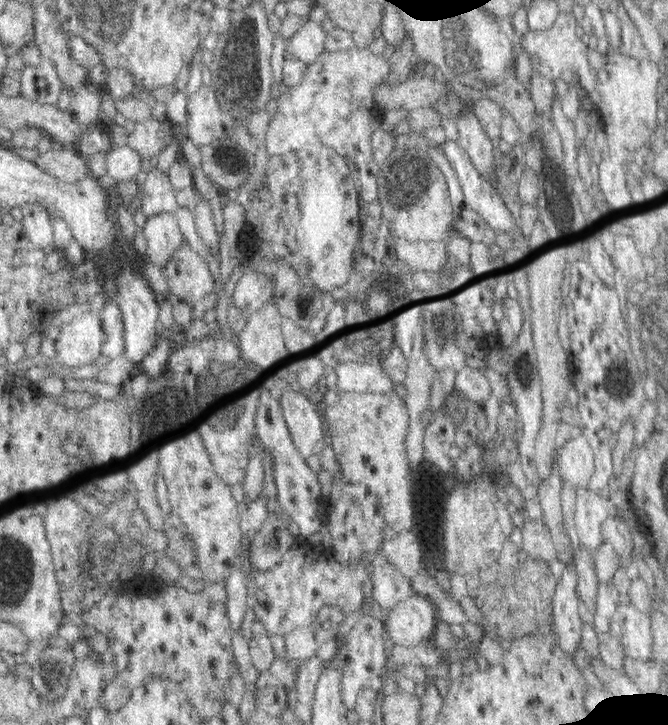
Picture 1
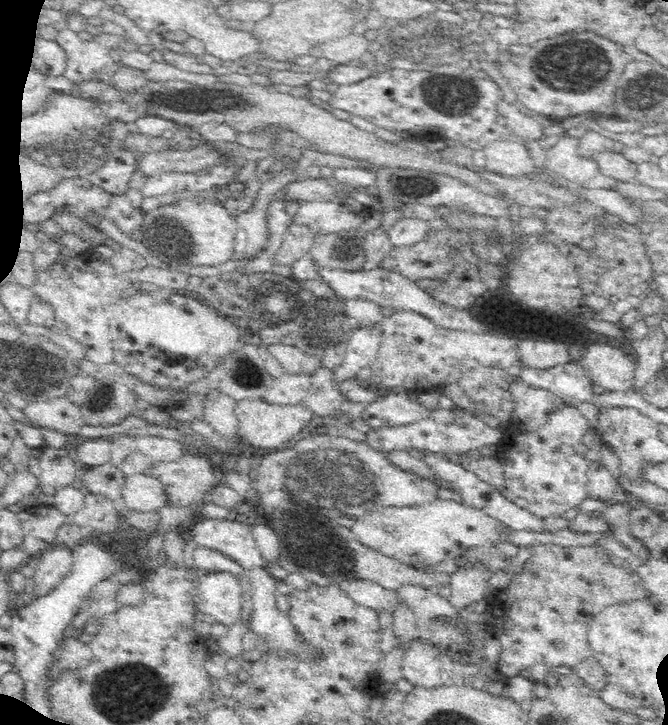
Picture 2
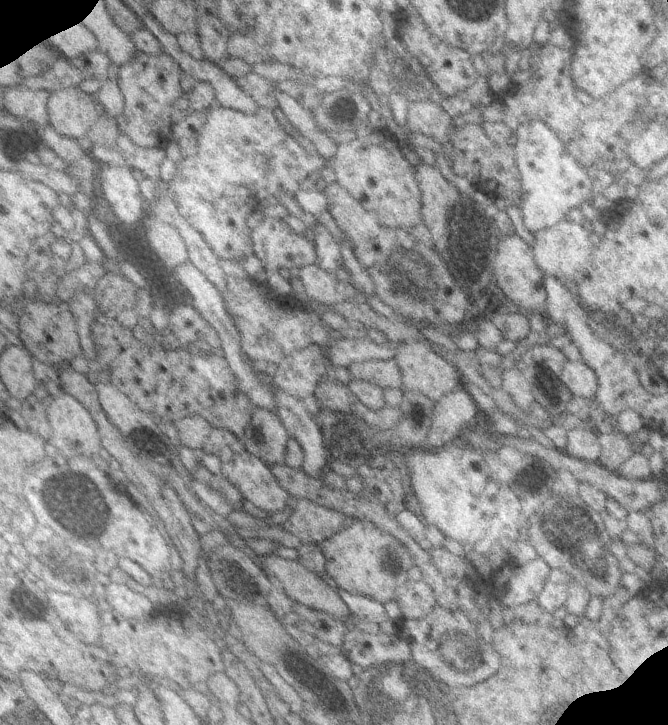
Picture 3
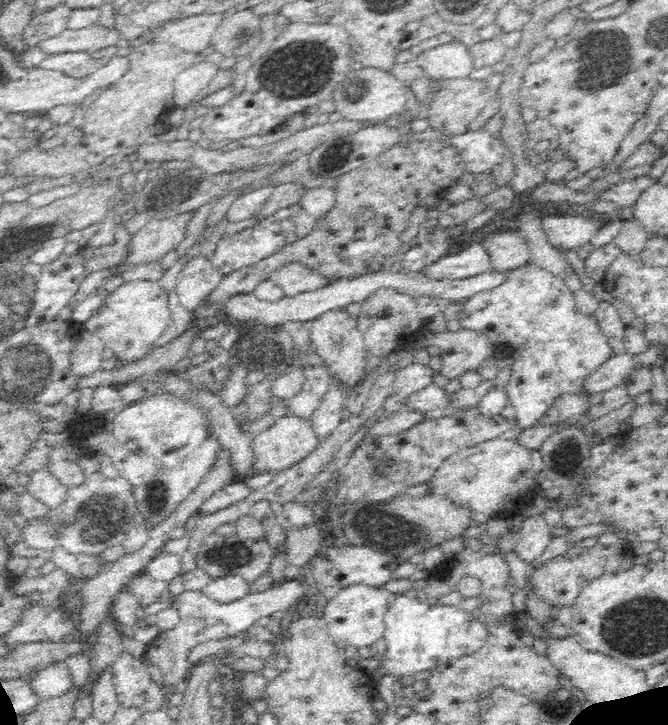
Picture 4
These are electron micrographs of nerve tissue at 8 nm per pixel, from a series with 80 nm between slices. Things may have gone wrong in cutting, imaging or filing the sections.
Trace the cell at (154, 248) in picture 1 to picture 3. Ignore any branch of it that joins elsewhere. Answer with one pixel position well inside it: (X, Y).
(578, 376)

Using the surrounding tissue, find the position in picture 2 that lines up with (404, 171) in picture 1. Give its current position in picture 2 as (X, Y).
(163, 239)

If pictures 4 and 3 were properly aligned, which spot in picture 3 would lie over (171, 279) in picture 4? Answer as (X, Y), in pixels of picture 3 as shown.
(317, 545)

